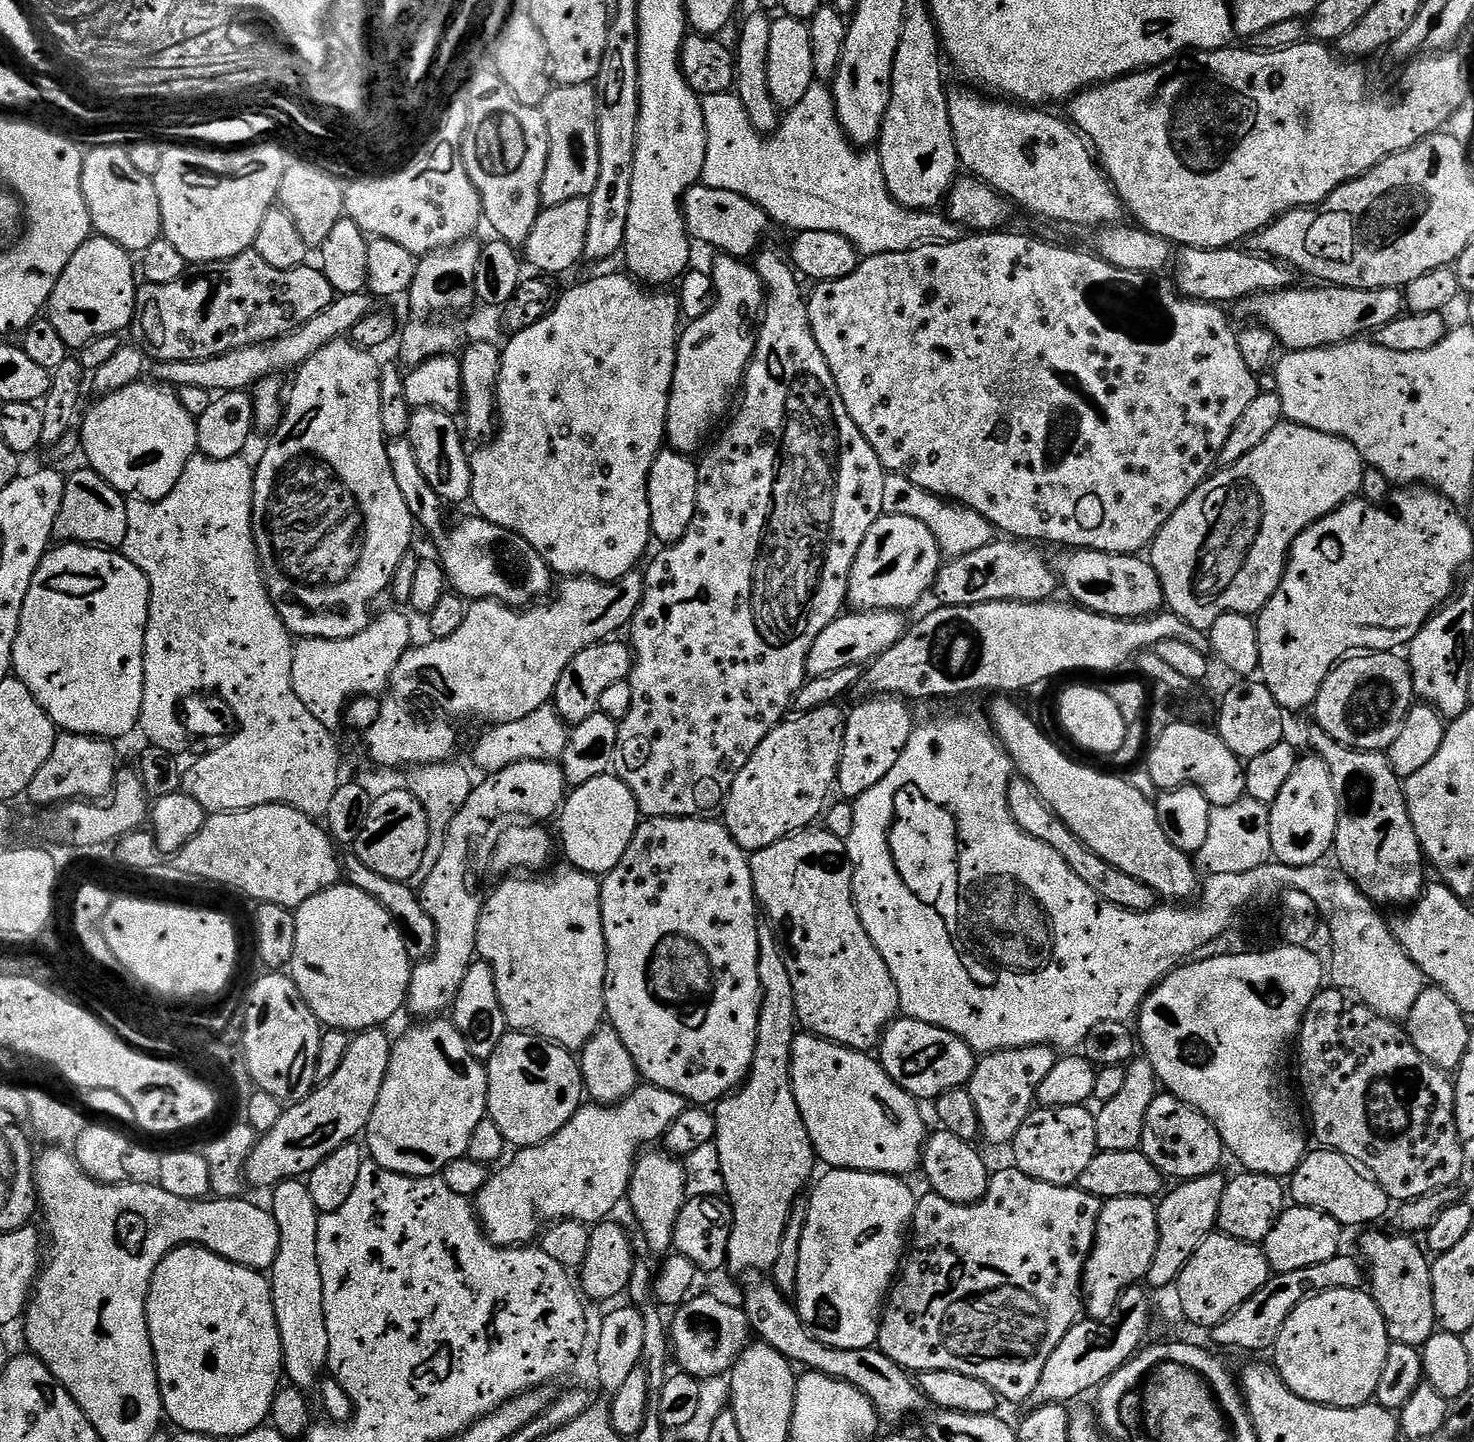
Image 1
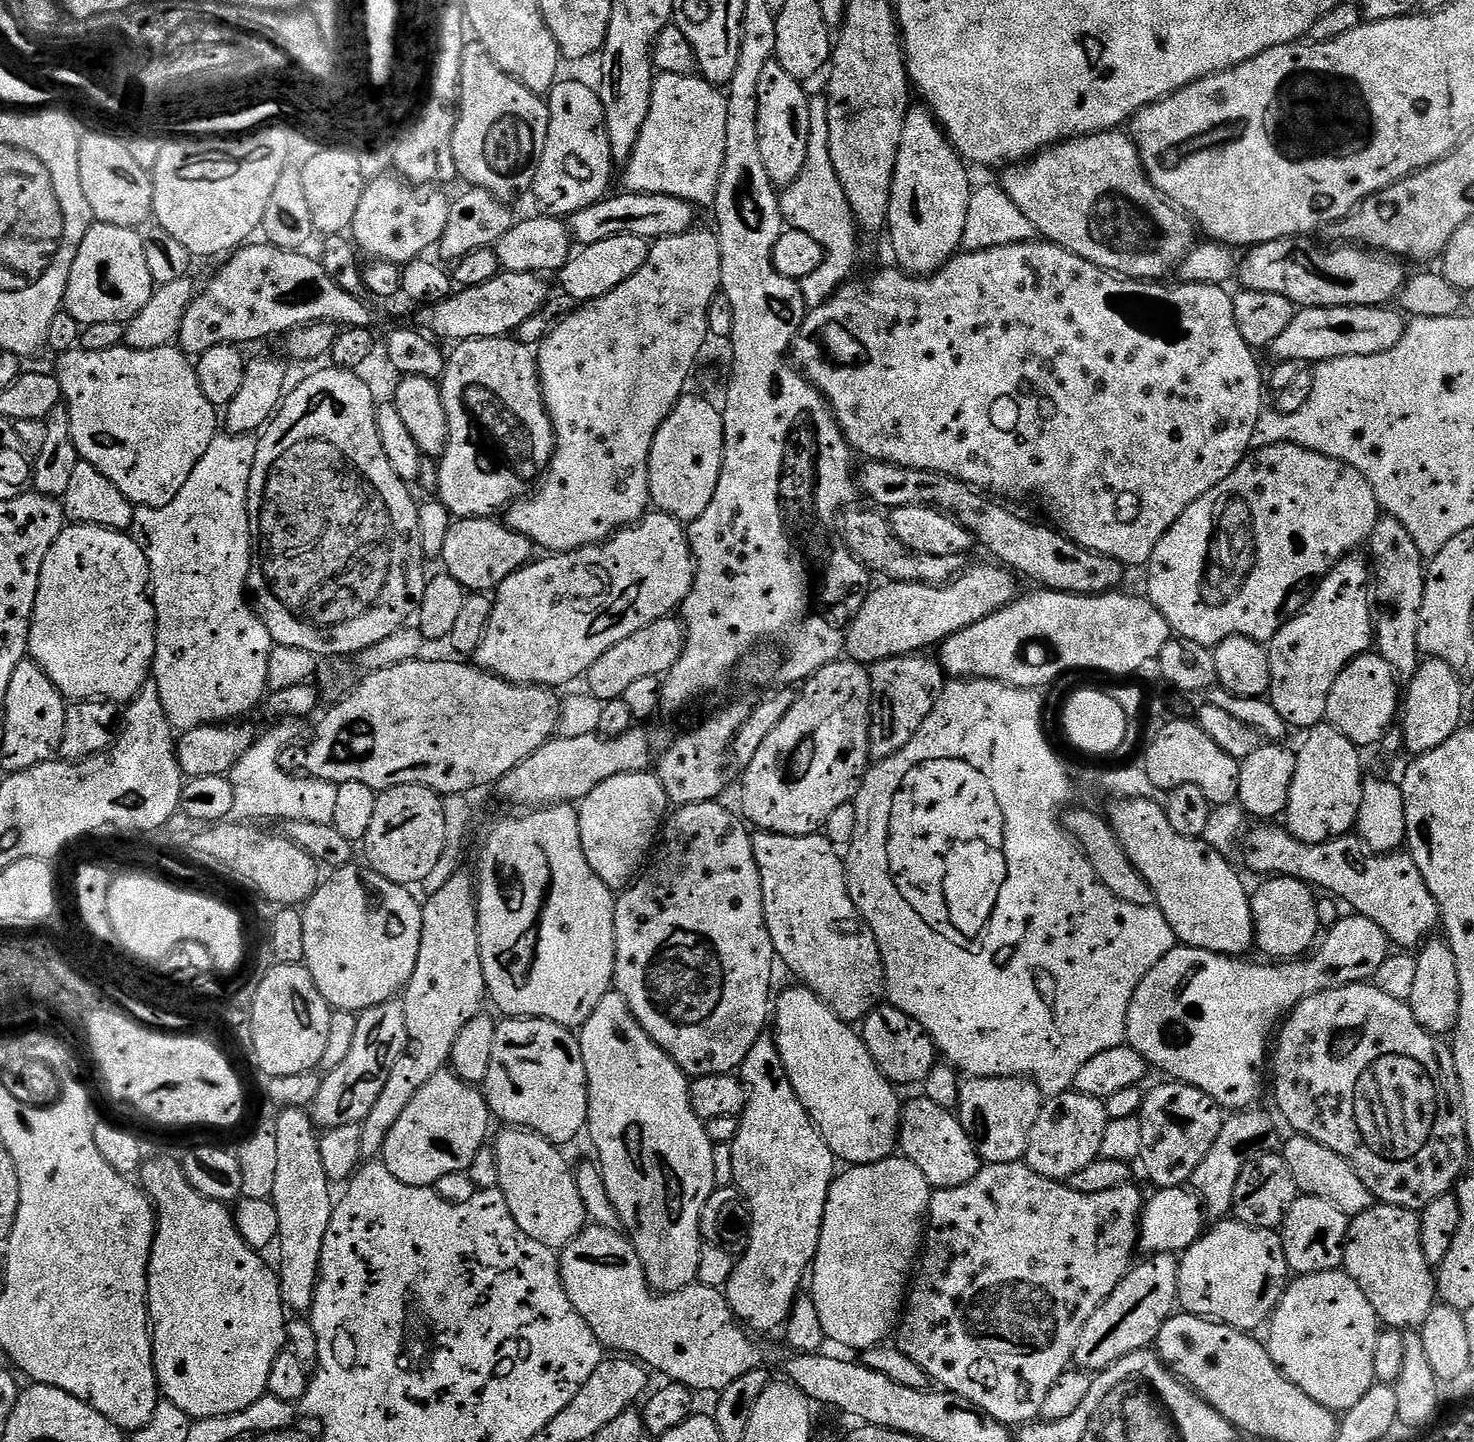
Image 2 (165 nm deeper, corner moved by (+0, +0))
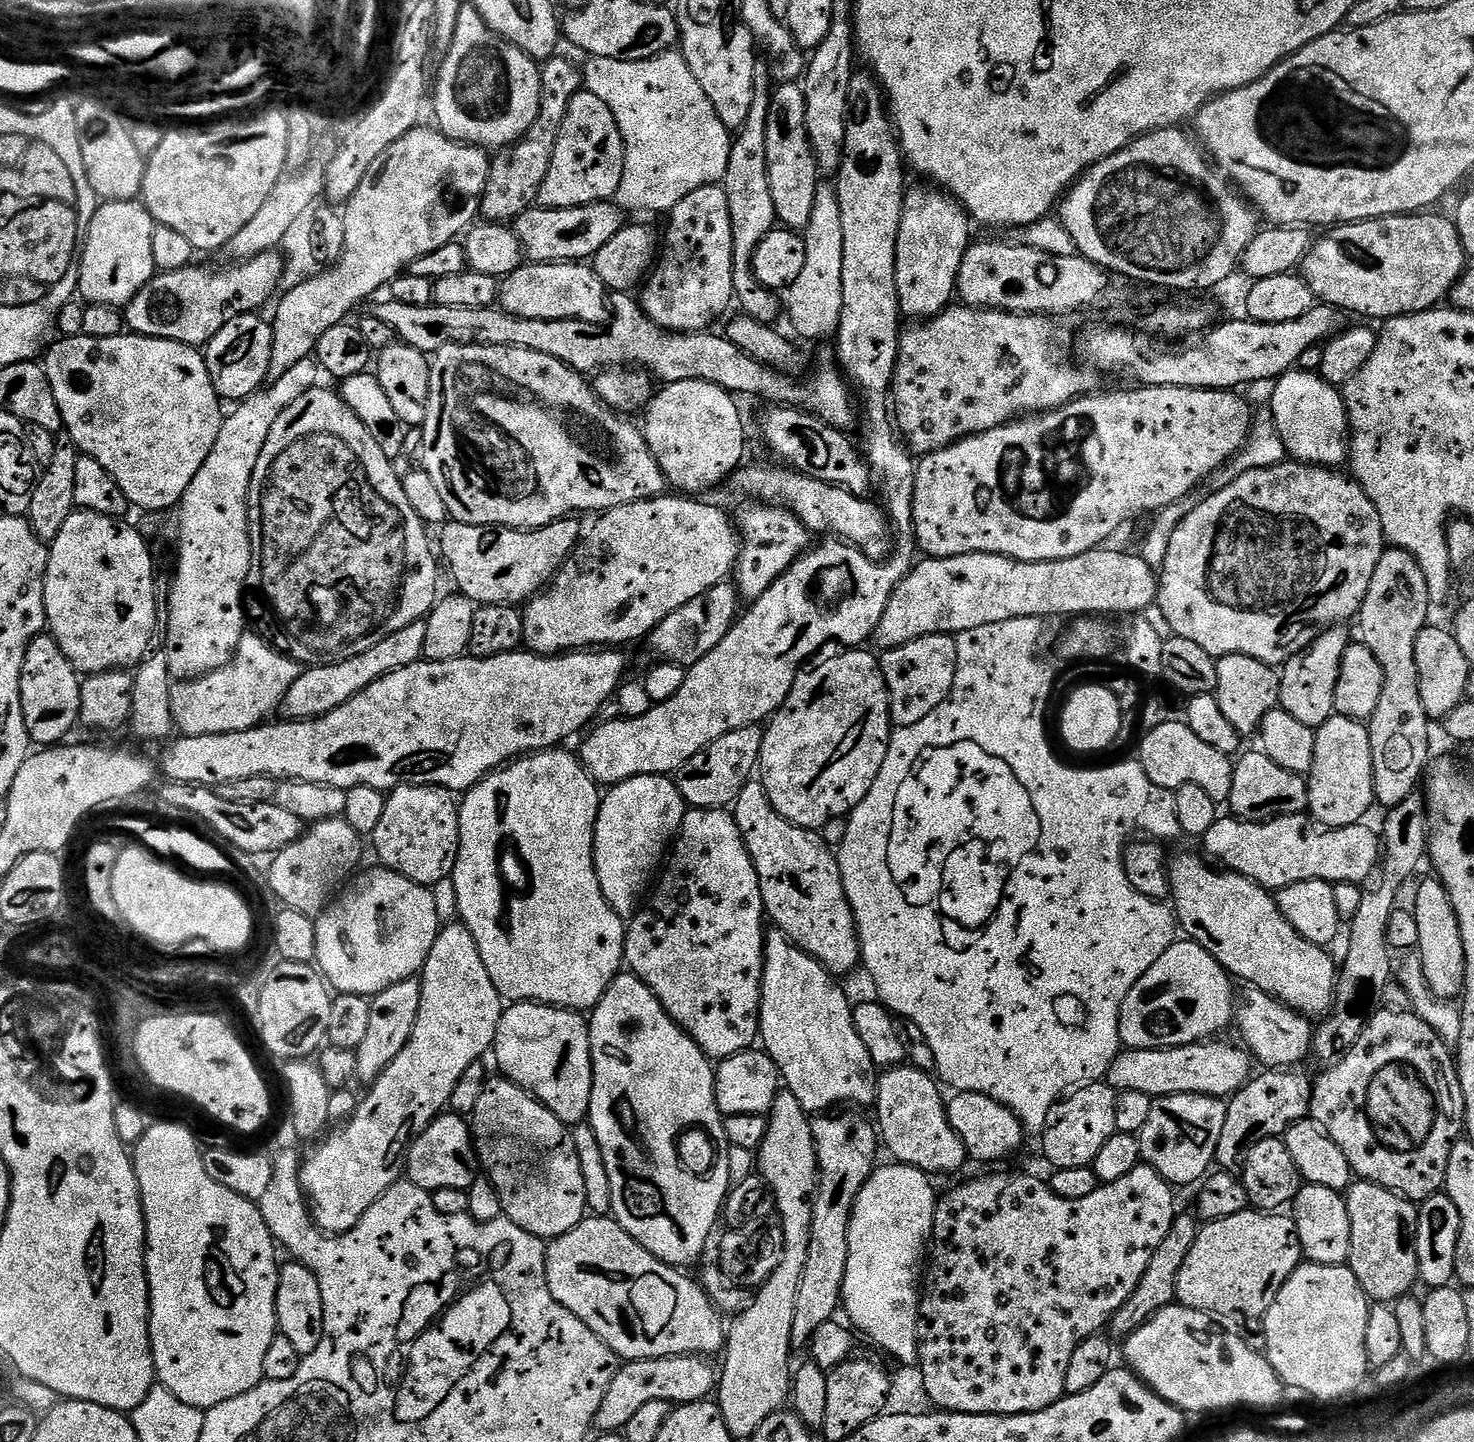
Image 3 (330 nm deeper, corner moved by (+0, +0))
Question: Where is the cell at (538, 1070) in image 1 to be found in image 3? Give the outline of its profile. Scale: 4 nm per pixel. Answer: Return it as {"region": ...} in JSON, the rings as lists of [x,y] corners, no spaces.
{"region":[[[512,1002],[504,1009],[498,1022],[494,1056],[500,1067],[499,1075],[513,1080],[542,1106],[546,1106],[555,1116],[569,1126],[585,1123],[590,1110],[592,1093],[592,1055],[590,1054],[590,1034],[585,1017],[571,1008],[554,1008],[551,1004],[533,1004],[531,1002]]]}

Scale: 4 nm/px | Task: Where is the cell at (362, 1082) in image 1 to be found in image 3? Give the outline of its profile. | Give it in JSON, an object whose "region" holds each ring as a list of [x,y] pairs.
{"region":[[[416,978],[403,980],[371,997],[370,1026],[367,1027],[366,1038],[355,1050],[356,1080],[364,1083],[364,1086],[371,1085],[372,1081],[377,1080],[384,1072],[384,1068],[390,1066],[390,1062],[394,1062],[398,1054],[402,1054],[402,1046],[406,1046],[414,1030],[420,1005],[420,985],[421,981]]]}

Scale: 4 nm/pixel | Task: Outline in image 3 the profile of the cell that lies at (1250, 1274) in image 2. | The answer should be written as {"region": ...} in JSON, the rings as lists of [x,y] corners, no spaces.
{"region":[[[1259,1210],[1239,1212],[1230,1218],[1205,1223],[1197,1231],[1194,1246],[1190,1246],[1190,1254],[1186,1254],[1186,1262],[1182,1262],[1182,1270],[1178,1274],[1176,1300],[1185,1308],[1204,1312],[1207,1316],[1223,1322],[1229,1329],[1239,1330],[1239,1336],[1248,1345],[1263,1350],[1266,1346],[1266,1314],[1274,1298],[1278,1298],[1278,1290],[1282,1290],[1290,1274],[1294,1274],[1294,1270],[1299,1268],[1301,1263],[1300,1239],[1296,1233],[1296,1222],[1291,1215],[1269,1214]]]}

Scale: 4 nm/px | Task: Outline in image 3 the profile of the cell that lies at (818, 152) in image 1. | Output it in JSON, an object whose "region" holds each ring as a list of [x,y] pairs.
{"region":[[[822,182],[816,188],[814,211],[803,237],[806,265],[787,291],[786,316],[800,337],[818,340],[839,331],[842,312],[842,261],[845,258],[842,216],[835,189],[829,183]]]}

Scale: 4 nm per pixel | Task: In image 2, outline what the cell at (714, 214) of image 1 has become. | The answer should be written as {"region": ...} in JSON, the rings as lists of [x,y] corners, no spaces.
{"region":[[[625,191],[623,195],[612,196],[609,200],[608,197],[602,198],[571,217],[571,239],[580,246],[602,242],[611,236],[641,236],[644,240],[655,242],[667,236],[682,234],[693,227],[694,208],[687,200],[649,192]]]}

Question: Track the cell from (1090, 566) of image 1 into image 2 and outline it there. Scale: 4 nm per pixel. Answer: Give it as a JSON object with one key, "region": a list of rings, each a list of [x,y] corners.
{"region":[[[868,460],[861,466],[860,472],[858,468],[858,488],[859,491],[861,488],[877,504],[873,505],[880,510],[936,508],[953,520],[960,521],[960,525],[970,533],[973,541],[981,544],[986,551],[993,552],[997,556],[995,559],[1003,567],[1016,574],[1021,572],[1026,579],[1033,580],[1036,583],[1033,585],[1043,586],[1053,592],[1070,592],[1077,596],[1095,596],[1121,587],[1120,579],[1126,572],[1125,565],[1119,564],[1114,558],[1102,555],[1101,552],[1090,552],[1086,548],[1081,548],[1075,540],[1069,540],[1063,531],[1055,527],[1043,528],[1040,524],[1031,524],[1030,521],[1007,512],[1000,504],[984,504],[983,498],[980,497],[983,495],[977,494],[969,485],[963,484],[952,476],[943,476],[941,472],[927,472],[897,464],[885,464],[883,460]]]}

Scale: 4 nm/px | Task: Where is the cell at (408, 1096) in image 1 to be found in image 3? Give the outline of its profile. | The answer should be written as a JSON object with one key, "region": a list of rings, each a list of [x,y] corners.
{"region":[[[455,1114],[437,1116],[436,1121],[412,1141],[406,1153],[406,1176],[414,1186],[427,1192],[467,1192],[468,1187],[478,1179],[478,1157],[469,1121]]]}

